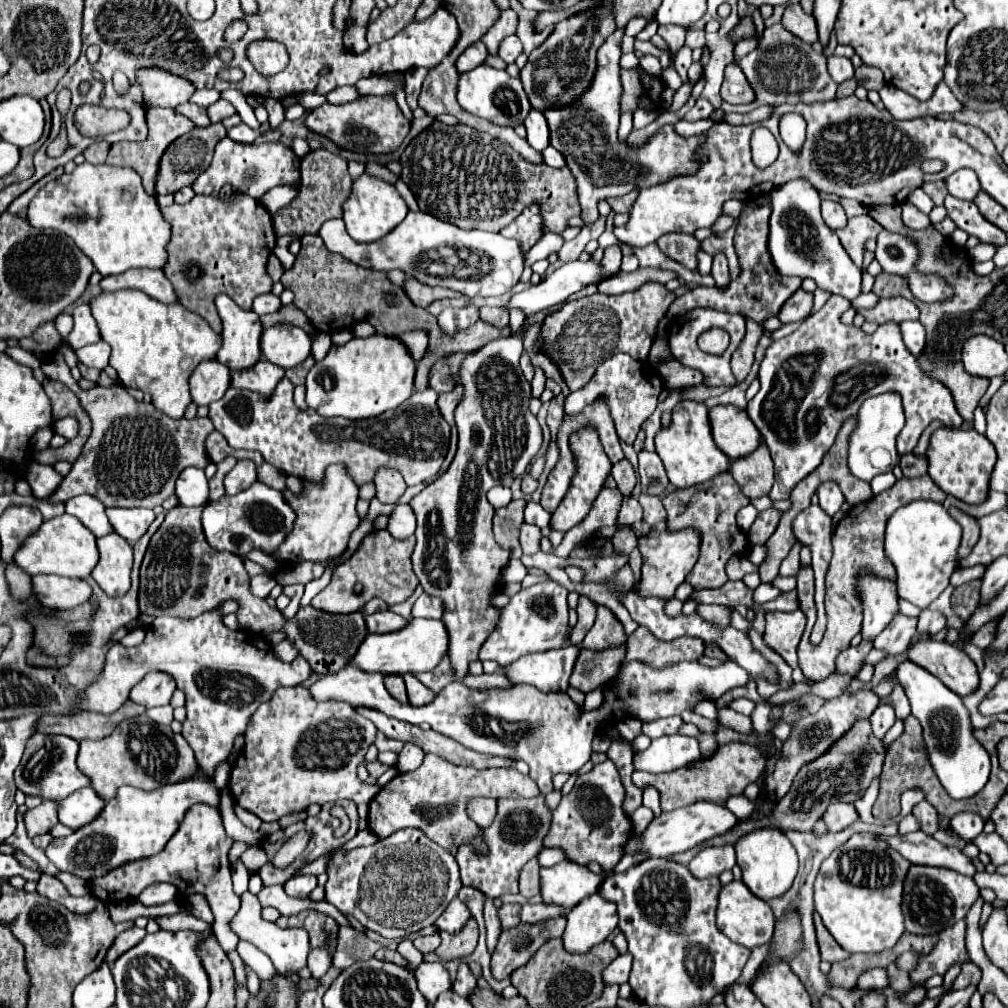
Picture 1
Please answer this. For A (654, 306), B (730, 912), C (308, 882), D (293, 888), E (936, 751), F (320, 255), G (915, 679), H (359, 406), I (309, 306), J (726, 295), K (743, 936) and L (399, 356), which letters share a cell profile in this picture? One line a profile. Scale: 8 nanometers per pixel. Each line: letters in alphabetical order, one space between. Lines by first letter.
A
B K
C D
E G
F I
H L
J

